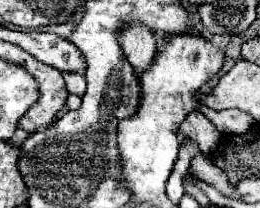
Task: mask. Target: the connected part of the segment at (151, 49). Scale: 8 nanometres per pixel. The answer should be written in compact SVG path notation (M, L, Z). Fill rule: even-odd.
M128 24L120 34L118 42L134 68L134 74L140 78L146 68L150 68L156 56L156 38L154 34L140 24Z

